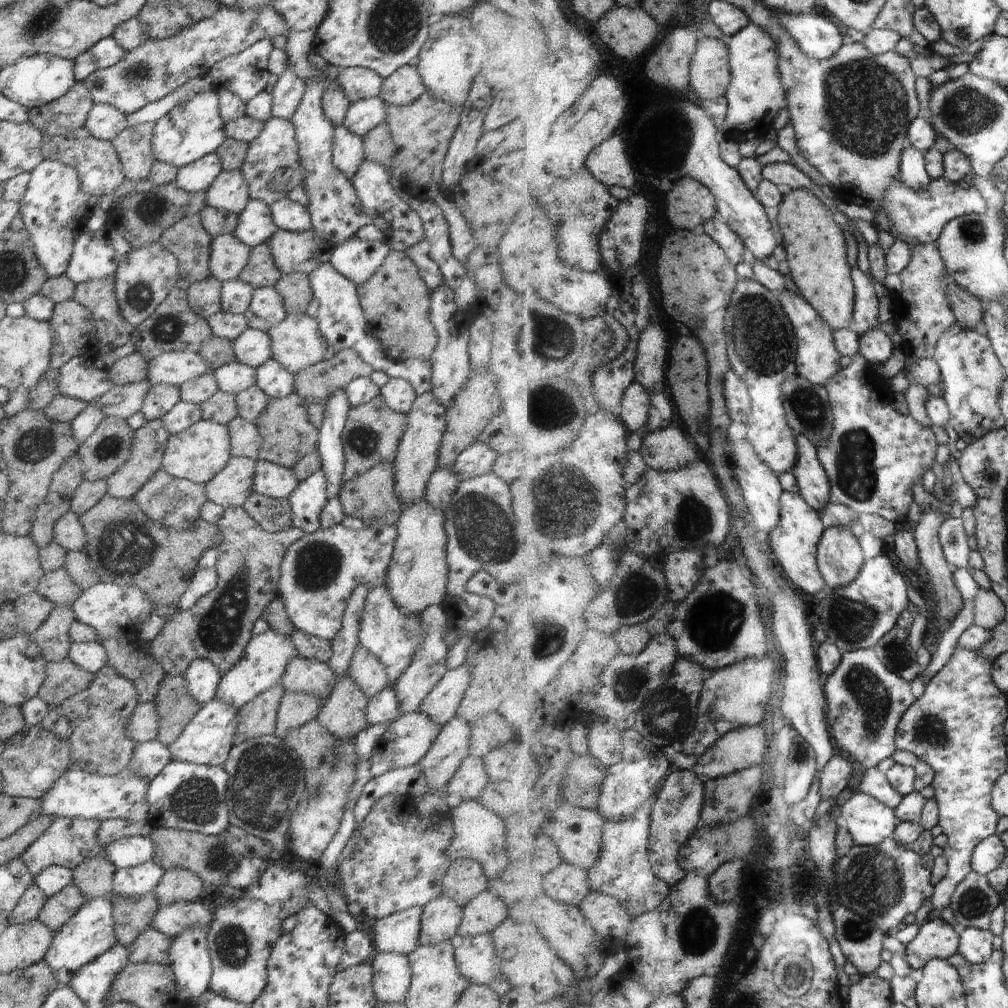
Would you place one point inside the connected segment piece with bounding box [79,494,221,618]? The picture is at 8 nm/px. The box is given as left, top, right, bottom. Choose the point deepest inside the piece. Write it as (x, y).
(126, 548)

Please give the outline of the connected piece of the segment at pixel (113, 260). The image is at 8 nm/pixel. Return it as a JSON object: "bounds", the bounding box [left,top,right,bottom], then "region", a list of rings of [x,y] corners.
{"bounds":[65,230,130,285],"region":[[[84,230],[74,244],[65,275],[74,285],[113,277],[119,263],[130,251],[126,240],[114,230]]]}

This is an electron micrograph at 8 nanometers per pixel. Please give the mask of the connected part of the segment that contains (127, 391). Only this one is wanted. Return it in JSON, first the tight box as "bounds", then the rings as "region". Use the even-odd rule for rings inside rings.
{"bounds":[92,380,152,420],"region":[[[148,380],[128,385],[114,385],[113,388],[92,402],[106,417],[128,420],[141,413],[145,396],[152,386]]]}

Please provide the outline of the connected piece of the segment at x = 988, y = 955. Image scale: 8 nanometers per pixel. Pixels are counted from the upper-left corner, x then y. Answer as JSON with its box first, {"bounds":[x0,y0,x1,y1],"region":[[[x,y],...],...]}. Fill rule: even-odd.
{"bounds":[961,927,996,965],"region":[[[968,927],[961,936],[961,952],[974,965],[988,963],[996,953],[992,930]]]}

